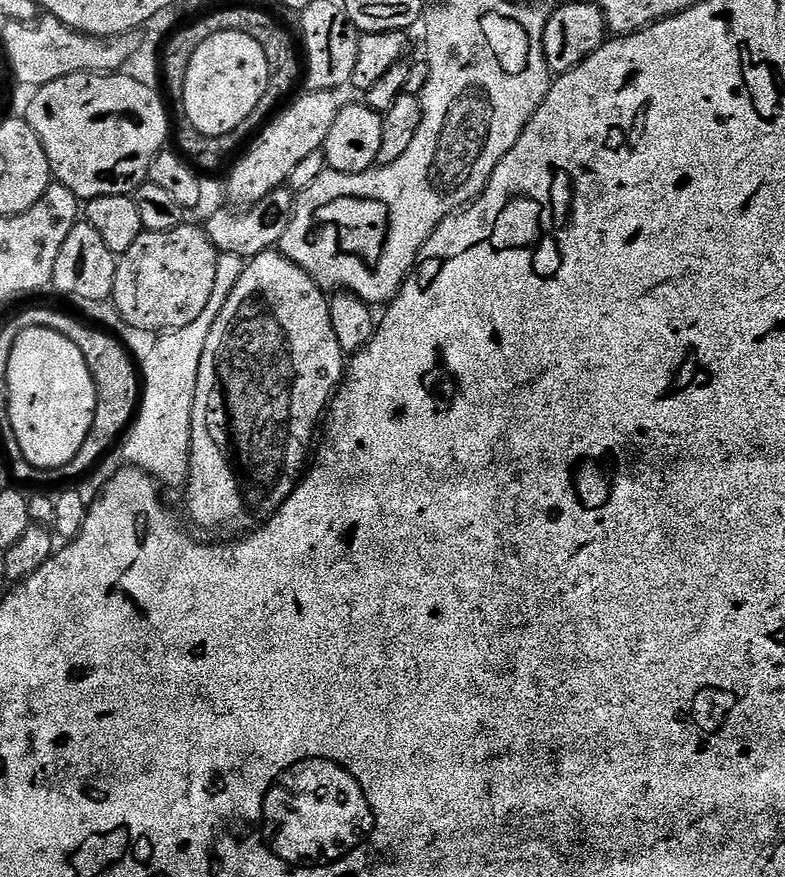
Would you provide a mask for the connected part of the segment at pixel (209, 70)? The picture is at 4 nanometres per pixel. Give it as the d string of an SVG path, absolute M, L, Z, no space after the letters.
M223 32L214 34L194 50L194 58L190 58L190 70L184 75L184 116L192 123L196 132L204 136L228 136L232 131L243 129L257 115L262 94L268 89L268 63L262 46L250 38L250 34Z

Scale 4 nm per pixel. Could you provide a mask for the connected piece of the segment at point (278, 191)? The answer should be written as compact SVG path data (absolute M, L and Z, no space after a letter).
M281 186L275 188L266 198L262 198L257 204L247 205L240 213L231 212L228 208L220 208L206 223L206 231L210 242L216 247L217 253L225 256L239 256L251 258L271 252L277 247L286 234L288 220L292 216L294 207L294 193L291 188Z

